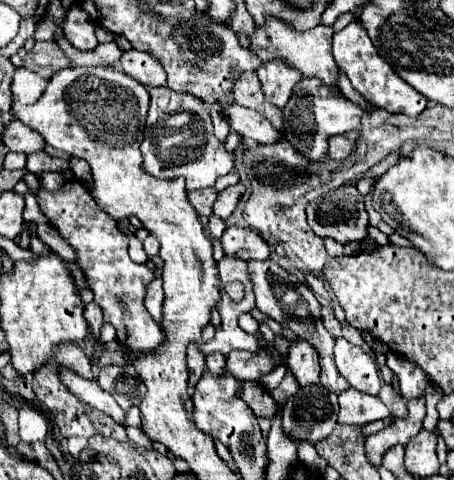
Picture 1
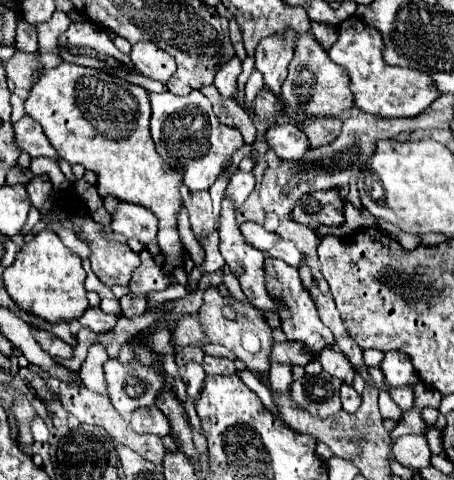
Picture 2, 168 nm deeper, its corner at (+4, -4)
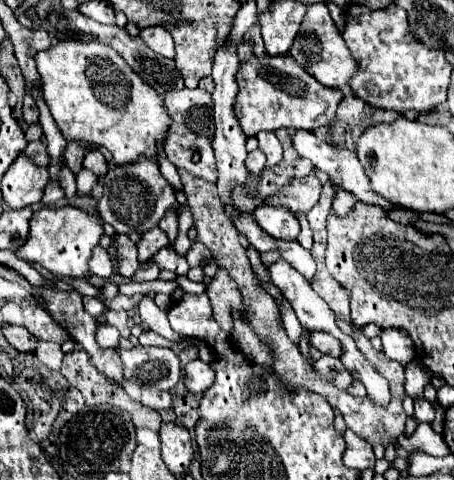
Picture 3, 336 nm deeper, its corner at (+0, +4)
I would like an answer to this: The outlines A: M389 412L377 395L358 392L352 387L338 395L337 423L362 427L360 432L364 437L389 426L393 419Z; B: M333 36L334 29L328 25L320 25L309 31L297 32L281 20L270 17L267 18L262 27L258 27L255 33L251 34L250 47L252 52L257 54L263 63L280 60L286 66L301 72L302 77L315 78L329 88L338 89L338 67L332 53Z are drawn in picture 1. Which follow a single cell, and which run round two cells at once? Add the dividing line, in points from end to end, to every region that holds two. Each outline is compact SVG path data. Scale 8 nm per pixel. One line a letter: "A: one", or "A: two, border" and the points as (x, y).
A: two, border (390, 417), (375, 419), (362, 427)
B: one

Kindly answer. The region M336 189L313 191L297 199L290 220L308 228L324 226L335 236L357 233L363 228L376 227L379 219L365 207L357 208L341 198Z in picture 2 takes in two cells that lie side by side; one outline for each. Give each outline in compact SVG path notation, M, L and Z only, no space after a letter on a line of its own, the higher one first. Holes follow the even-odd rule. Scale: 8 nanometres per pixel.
M336 189L313 191L308 195L297 199L295 206L290 215L290 220L308 228L316 229L324 226L326 229L340 227L345 223L344 218L344 198L341 198L339 191Z
M344 199L344 218L345 223L340 225L340 227L332 227L330 229L330 232L335 236L352 235L352 233L357 233L363 228L376 227L379 221L365 207L357 208L348 199Z

